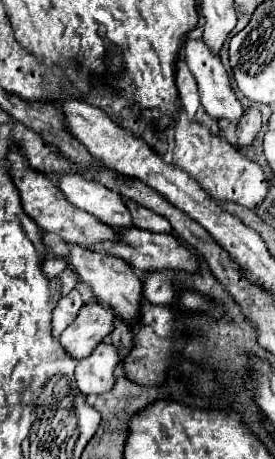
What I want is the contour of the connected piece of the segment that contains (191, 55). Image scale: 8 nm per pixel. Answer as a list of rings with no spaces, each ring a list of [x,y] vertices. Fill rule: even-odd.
[[[197,38],[197,40],[187,40],[185,60],[193,76],[197,78],[201,104],[205,106],[207,114],[237,122],[243,116],[243,106],[239,104],[231,88],[221,58],[213,54],[213,50],[209,50],[209,46],[201,38]]]

